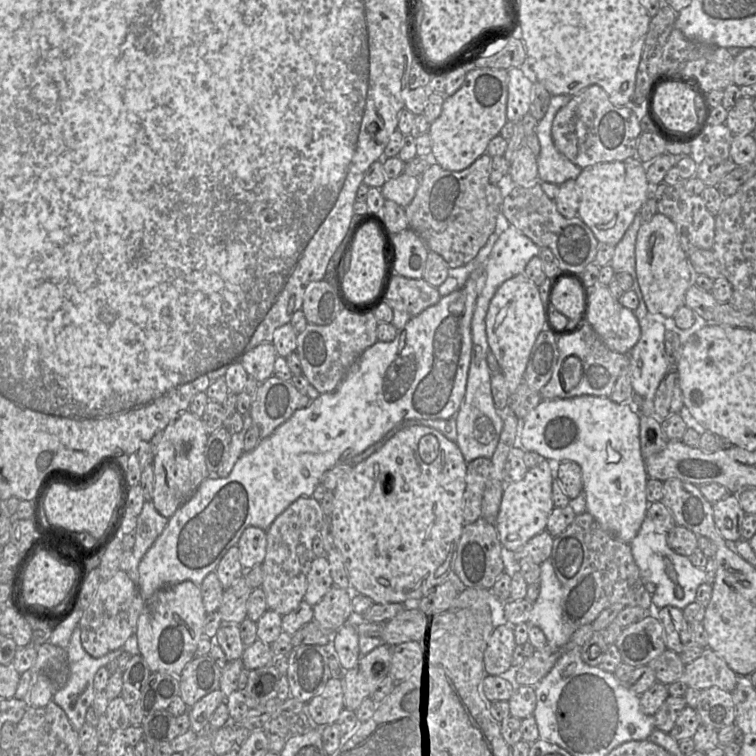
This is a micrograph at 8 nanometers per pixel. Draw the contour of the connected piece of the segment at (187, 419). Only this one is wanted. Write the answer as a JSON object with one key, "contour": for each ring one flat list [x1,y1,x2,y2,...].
{"contour":[[186,411,171,421,150,441,154,445,152,462,154,488,151,502,157,511,169,519,208,477,204,449,208,433,201,418]]}

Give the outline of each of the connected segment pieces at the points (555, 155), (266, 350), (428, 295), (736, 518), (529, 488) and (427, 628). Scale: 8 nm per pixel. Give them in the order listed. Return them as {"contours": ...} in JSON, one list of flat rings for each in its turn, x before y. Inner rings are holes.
{"contours":[[[552,96,544,117,538,121,534,134,540,144,537,155,538,177,540,182,561,185,575,180,583,170,564,156,554,145,551,128,556,113,565,106,572,96]],[[271,342,262,343,244,352,238,360,249,378,263,382,274,376,274,365,278,353]],[[395,275,386,295,385,303,393,311,392,324,403,329,406,323,441,299,437,287,423,278,413,279]],[[729,494,713,504,715,525,727,542,742,540,740,525,745,516,746,513,739,504,737,494]],[[545,459,536,467,528,469,521,480,506,485,494,522,503,548,516,552,535,535,545,531,548,516,554,509,552,484,552,470,549,460]],[[414,605,405,606,399,614,383,624,380,638,388,647,419,641,431,633,431,620]]]}

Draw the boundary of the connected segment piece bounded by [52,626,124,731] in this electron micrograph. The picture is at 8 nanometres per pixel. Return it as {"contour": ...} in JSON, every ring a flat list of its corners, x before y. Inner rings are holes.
{"contour":[[77,626,71,636,67,647,69,660,69,677,63,687,57,688,52,701,63,709,71,725,77,731,86,723,87,710,92,706,96,694,94,687,94,677,98,669,106,666,110,661,119,657,124,652,123,648,113,650,102,657,92,657,83,648,81,644,81,632]]}

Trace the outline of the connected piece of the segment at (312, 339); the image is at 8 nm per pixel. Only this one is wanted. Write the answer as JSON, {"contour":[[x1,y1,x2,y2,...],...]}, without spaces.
{"contour":[[342,311,327,325,308,324,297,335,297,354,302,375,320,394,335,390,363,352,378,342,379,321,373,313]]}

